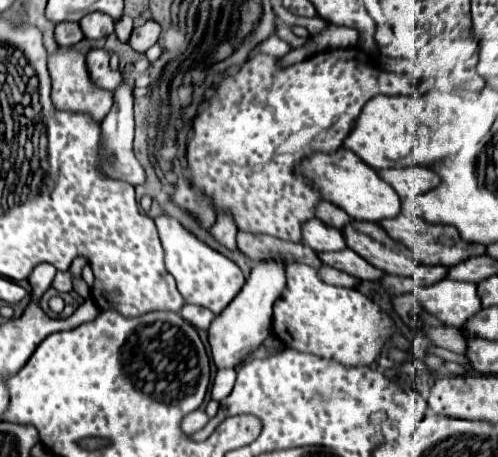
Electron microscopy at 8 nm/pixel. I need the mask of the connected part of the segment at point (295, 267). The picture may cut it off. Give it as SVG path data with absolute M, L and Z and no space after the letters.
M290 263L284 295L280 295L280 299L276 299L276 305L274 305L272 329L276 337L282 339L284 345L290 349L296 349L302 353L314 353L326 359L336 359L344 365L372 365L378 353L386 347L388 339L392 337L392 319L372 299L368 299L360 291L328 285L318 277L314 267L308 267L302 263Z

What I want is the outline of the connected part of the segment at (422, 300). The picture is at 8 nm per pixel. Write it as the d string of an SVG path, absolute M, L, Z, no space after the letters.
M438 281L436 285L418 287L414 301L444 325L462 327L468 317L482 309L476 285L464 281Z

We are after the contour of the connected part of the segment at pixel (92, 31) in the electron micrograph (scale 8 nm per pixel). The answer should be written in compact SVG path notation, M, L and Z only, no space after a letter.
M90 13L80 21L80 29L86 39L102 39L114 33L114 21L106 13Z

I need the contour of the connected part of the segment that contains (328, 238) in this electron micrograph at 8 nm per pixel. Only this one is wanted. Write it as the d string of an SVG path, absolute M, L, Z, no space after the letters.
M312 219L312 221L308 221L308 225L304 225L302 239L316 253L346 249L346 243L344 243L344 237L342 237L340 229L324 225L320 219Z

